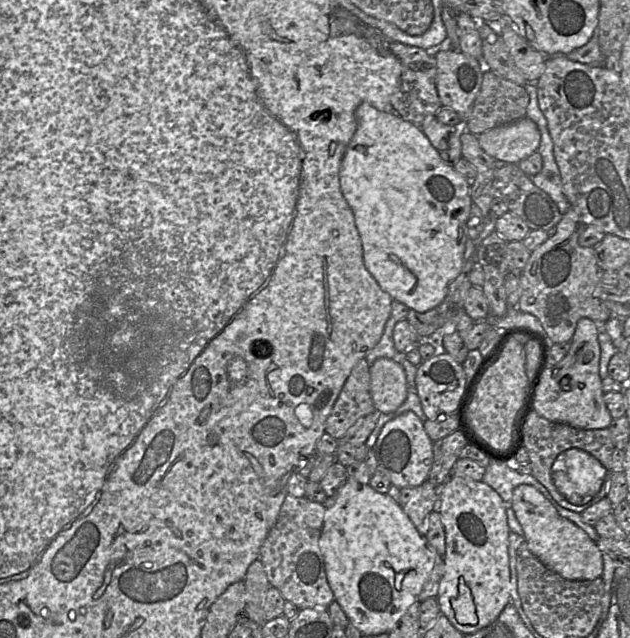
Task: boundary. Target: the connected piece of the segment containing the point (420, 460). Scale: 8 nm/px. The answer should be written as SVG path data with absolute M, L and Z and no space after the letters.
M406 411L385 423L373 447L377 470L398 488L416 487L428 480L433 462L433 441L424 429L424 423L413 411Z

